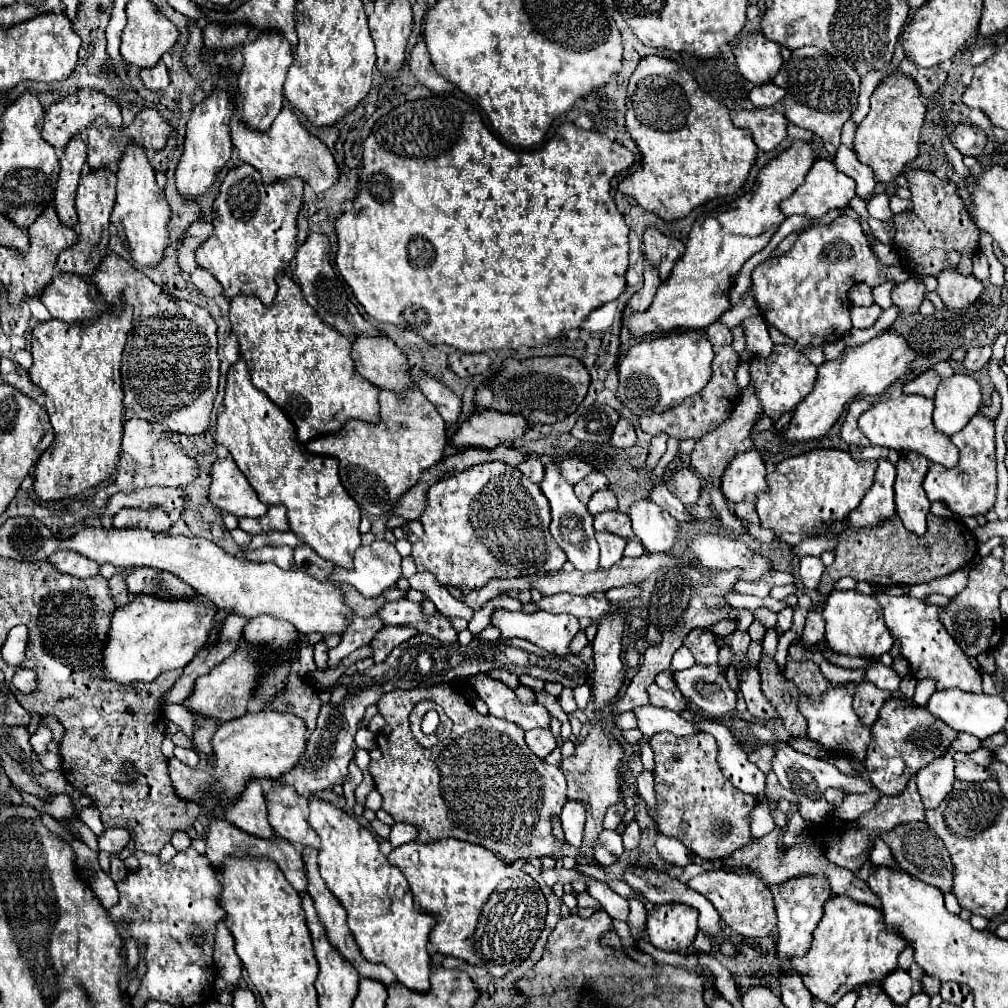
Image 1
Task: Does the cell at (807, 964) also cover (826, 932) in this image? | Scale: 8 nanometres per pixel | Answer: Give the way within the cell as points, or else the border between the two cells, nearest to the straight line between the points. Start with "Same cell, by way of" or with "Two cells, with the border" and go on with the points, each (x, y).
Same cell, by way of (820, 951)

